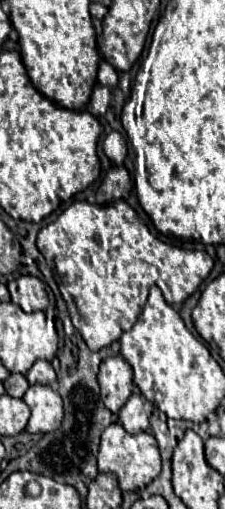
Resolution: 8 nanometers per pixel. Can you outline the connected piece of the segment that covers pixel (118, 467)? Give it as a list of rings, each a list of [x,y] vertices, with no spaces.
[[[112,423],[104,429],[102,441],[100,441],[100,451],[98,451],[98,469],[100,473],[116,473],[118,483],[122,491],[140,491],[144,489],[150,481],[154,481],[160,475],[162,463],[160,463],[160,453],[154,435],[150,433],[138,433],[138,435],[128,435],[120,423]]]

